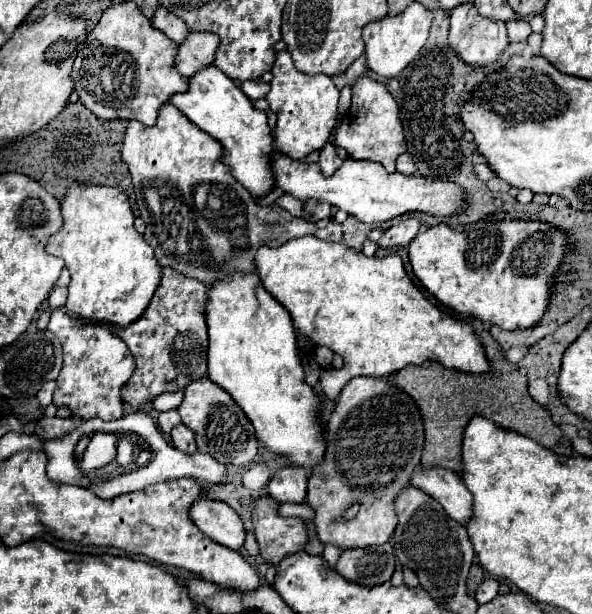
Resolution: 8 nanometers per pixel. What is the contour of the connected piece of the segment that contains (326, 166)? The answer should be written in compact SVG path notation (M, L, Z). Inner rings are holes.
M327 142L327 144L321 148L319 166L321 166L321 170L323 170L327 176L333 174L333 172L341 166L341 158L337 156L337 146L335 146L333 142Z

